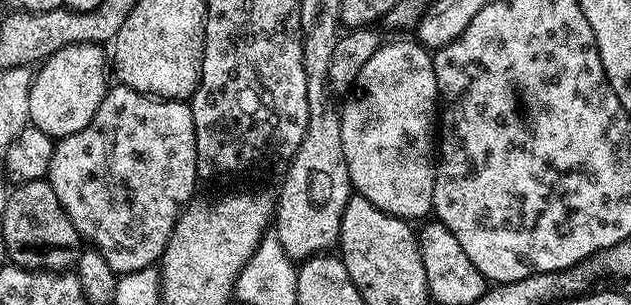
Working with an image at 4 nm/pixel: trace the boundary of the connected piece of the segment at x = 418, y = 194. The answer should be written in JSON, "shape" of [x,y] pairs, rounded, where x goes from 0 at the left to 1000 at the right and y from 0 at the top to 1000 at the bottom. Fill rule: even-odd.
{"shape":[[[620,138],[615,151],[612,141],[585,184],[585,210],[572,223],[548,325],[552,334],[540,348],[540,472],[547,485],[556,607],[567,646],[585,656],[585,669],[624,715],[670,721],[685,698],[693,554],[693,364],[699,338],[685,180],[669,148],[653,138]]]}

